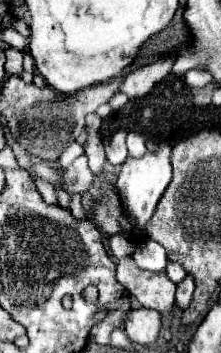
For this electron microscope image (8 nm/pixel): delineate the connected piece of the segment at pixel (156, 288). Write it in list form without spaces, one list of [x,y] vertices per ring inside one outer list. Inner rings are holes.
[[[124,256],[116,262],[116,280],[134,296],[142,306],[154,308],[160,314],[172,314],[176,284],[166,274],[154,274],[136,266],[132,256]]]

